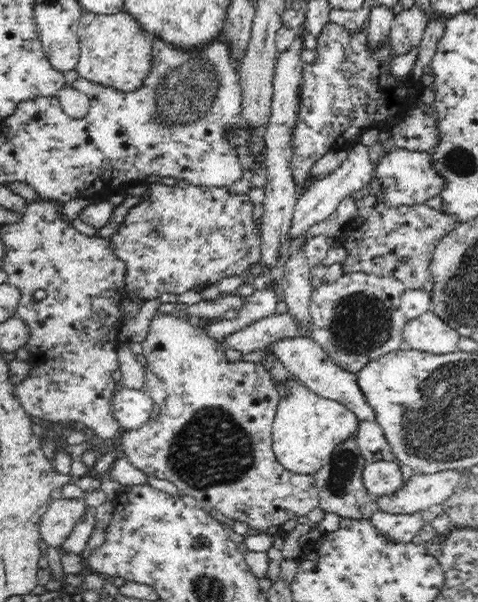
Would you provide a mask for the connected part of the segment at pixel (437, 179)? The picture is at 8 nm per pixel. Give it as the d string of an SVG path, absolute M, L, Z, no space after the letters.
M402 148L392 149L378 159L378 164L372 169L373 178L381 190L376 198L392 207L424 204L426 200L438 196L442 187L446 185L444 178L433 169L433 160L429 152L408 151Z

